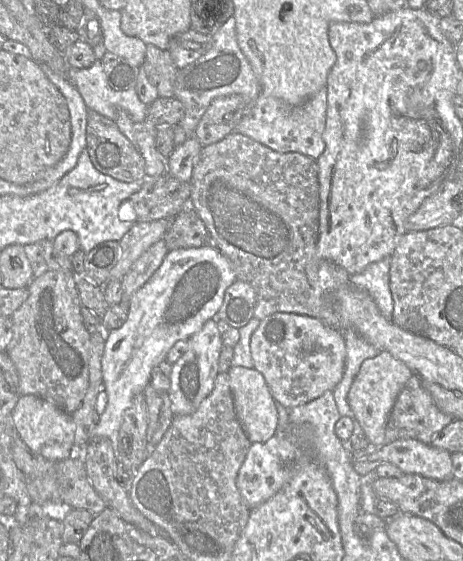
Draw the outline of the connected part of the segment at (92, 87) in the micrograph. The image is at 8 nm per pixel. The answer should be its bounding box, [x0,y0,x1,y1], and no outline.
[68,41,148,122]

